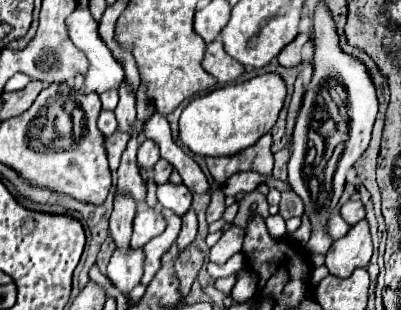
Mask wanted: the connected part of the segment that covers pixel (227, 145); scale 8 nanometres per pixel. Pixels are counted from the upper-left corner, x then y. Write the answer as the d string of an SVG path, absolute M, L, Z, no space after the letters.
M262 74L242 84L228 84L188 102L180 116L180 140L200 156L232 156L268 134L284 106L286 88L278 74Z

